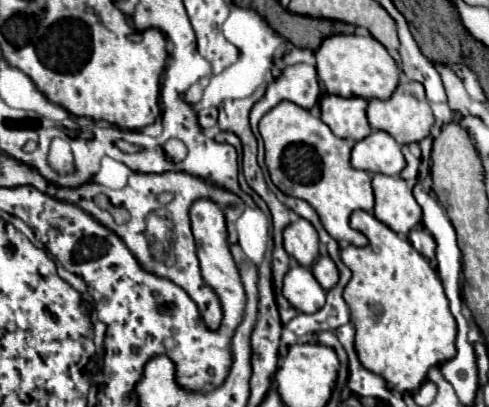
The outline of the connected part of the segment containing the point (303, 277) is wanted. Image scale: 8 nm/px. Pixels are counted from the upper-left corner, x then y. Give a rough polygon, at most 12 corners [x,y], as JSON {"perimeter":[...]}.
{"perimeter":[[306,266],[288,270],[282,294],[296,310],[320,310],[326,292]]}

